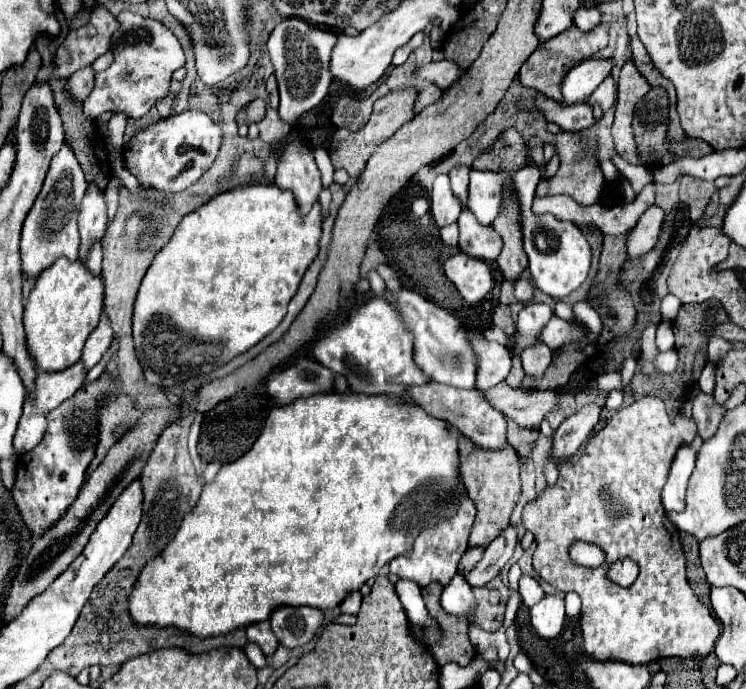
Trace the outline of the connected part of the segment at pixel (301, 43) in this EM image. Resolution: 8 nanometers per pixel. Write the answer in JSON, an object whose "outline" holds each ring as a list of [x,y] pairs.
{"outline":[[[285,18],[271,32],[267,50],[279,84],[279,96],[281,96],[279,116],[285,122],[295,124],[303,112],[315,108],[327,96],[333,78],[329,74],[329,62],[335,44],[337,44],[337,36],[333,32],[307,24],[299,18]]]}

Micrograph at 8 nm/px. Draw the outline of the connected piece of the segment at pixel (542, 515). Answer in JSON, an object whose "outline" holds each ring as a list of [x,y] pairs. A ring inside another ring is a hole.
{"outline":[[[643,396],[643,398],[635,400],[631,406],[617,410],[617,412],[607,420],[607,424],[605,424],[599,432],[595,432],[595,434],[589,438],[589,442],[585,444],[583,452],[581,452],[581,456],[579,456],[579,460],[577,460],[575,464],[563,462],[563,464],[559,466],[559,480],[557,480],[557,484],[551,486],[551,488],[547,486],[547,488],[545,488],[545,494],[543,494],[541,498],[529,502],[529,504],[525,506],[525,510],[523,510],[523,526],[525,526],[529,532],[533,532],[535,542],[537,542],[537,550],[535,550],[535,554],[533,554],[533,568],[535,568],[535,572],[537,572],[547,584],[551,584],[553,588],[557,588],[557,590],[561,590],[561,592],[577,592],[577,594],[581,596],[583,608],[581,608],[579,620],[581,620],[581,630],[583,630],[583,648],[585,648],[585,654],[591,656],[591,658],[595,658],[595,660],[621,660],[621,662],[627,662],[627,664],[649,664],[649,662],[655,662],[655,660],[661,660],[661,658],[671,658],[671,656],[681,656],[681,658],[701,656],[701,658],[705,658],[705,656],[709,656],[709,654],[713,652],[713,646],[715,646],[715,642],[717,642],[717,638],[719,638],[719,634],[721,634],[721,626],[719,626],[719,622],[713,618],[713,614],[709,612],[709,608],[703,606],[703,604],[699,602],[699,598],[693,594],[693,590],[691,590],[689,584],[687,584],[685,556],[683,556],[683,550],[681,550],[681,544],[679,544],[679,532],[677,532],[677,528],[673,526],[673,522],[665,516],[665,508],[663,508],[663,504],[661,504],[661,490],[663,490],[663,486],[665,486],[665,478],[667,478],[667,474],[669,474],[669,466],[671,466],[671,462],[673,462],[673,458],[675,458],[675,452],[677,452],[679,444],[681,444],[681,442],[691,442],[697,434],[699,434],[699,430],[697,430],[697,424],[693,422],[693,418],[685,418],[683,414],[677,414],[677,418],[671,420],[671,418],[667,416],[667,410],[665,410],[665,404],[663,404],[661,398],[657,398],[657,396]],[[575,540],[583,540],[583,542],[593,542],[593,544],[597,544],[601,550],[605,550],[607,562],[605,562],[603,566],[599,566],[599,568],[583,568],[583,566],[573,564],[573,562],[569,560],[567,548],[569,548],[569,544],[575,542]],[[625,558],[637,562],[637,566],[639,566],[639,576],[637,576],[637,580],[635,580],[629,588],[621,588],[619,584],[615,584],[615,582],[611,582],[611,580],[607,578],[607,570],[609,570],[615,562],[625,560]]]}

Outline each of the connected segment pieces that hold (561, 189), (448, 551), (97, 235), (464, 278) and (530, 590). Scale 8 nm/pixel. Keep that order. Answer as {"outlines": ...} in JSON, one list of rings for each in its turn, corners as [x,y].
{"outlines":[[[[561,132],[557,134],[557,148],[559,148],[559,158],[561,158],[561,166],[557,170],[557,174],[549,180],[541,180],[537,190],[535,190],[535,198],[543,198],[543,196],[555,196],[555,194],[567,194],[571,196],[575,202],[583,204],[583,206],[591,206],[595,202],[599,202],[605,180],[603,180],[603,172],[595,166],[595,142],[589,140],[581,140],[577,134],[571,132]]],[[[463,496],[459,512],[451,520],[441,522],[433,528],[427,528],[417,536],[409,558],[403,556],[403,558],[391,560],[391,564],[389,564],[391,574],[397,574],[401,580],[411,580],[411,582],[419,584],[421,588],[429,586],[431,582],[439,582],[441,586],[451,582],[453,574],[457,574],[457,566],[459,566],[461,556],[469,548],[469,534],[471,534],[473,518],[475,518],[475,506],[467,496]]],[[[89,182],[85,198],[81,202],[79,210],[79,234],[81,234],[81,246],[79,246],[79,258],[85,262],[87,250],[95,240],[101,240],[107,226],[107,200],[103,190],[97,188],[97,184]]],[[[459,252],[447,258],[443,262],[443,270],[445,270],[445,276],[455,284],[459,294],[469,304],[481,302],[493,288],[491,268],[479,258],[473,258],[469,254]]],[[[523,574],[521,580],[519,580],[519,594],[521,594],[521,602],[527,608],[533,608],[539,600],[545,598],[545,592],[539,586],[539,582],[533,576],[527,576],[527,574]]]]}

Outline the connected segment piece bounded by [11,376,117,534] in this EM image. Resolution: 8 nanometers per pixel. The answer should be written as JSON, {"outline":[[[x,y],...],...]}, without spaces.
{"outline":[[[103,376],[91,382],[87,388],[75,392],[73,398],[65,400],[59,408],[49,414],[49,426],[43,440],[29,452],[25,452],[17,462],[17,478],[11,494],[23,516],[23,522],[31,532],[43,534],[49,530],[73,504],[77,498],[83,476],[89,462],[95,456],[97,442],[97,400],[117,394],[117,384]]]}

